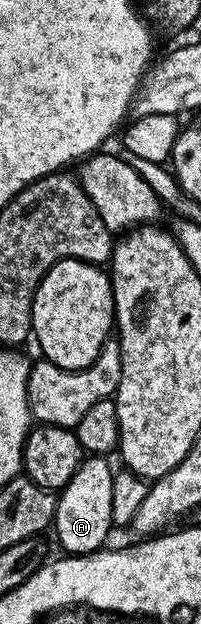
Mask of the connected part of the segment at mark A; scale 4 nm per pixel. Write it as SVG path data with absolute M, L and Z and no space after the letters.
M89 456L82 461L80 468L71 476L69 483L57 494L57 511L53 517L52 529L57 530L57 542L64 553L69 556L78 554L95 554L106 545L109 529L114 529L111 512L111 490L114 478L114 467L109 467L110 459L105 456Z

